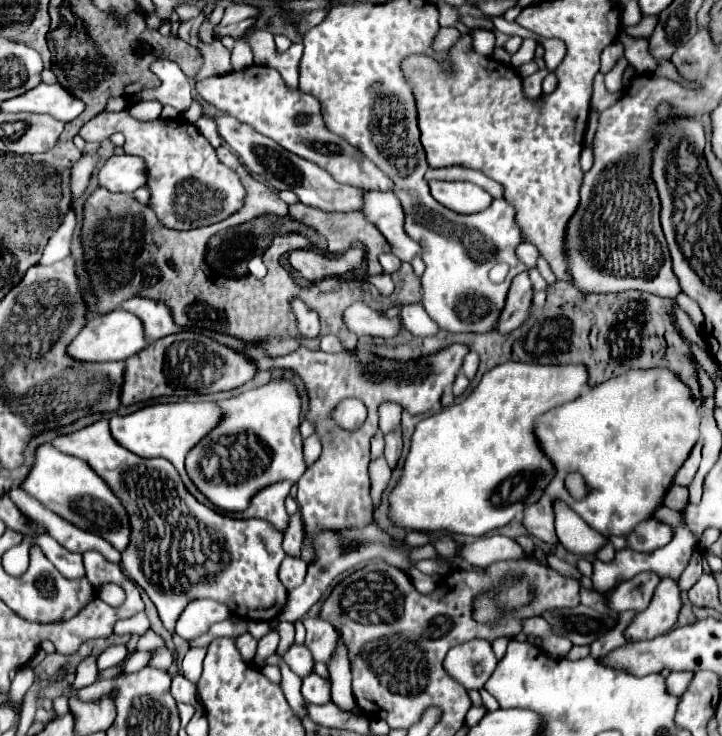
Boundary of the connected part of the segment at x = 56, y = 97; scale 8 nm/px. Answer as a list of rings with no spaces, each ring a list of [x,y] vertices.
[[[42,82],[40,86],[32,88],[28,94],[2,102],[2,110],[52,114],[54,118],[60,118],[62,122],[70,122],[84,112],[84,102],[68,94],[68,90],[58,82],[56,84]]]

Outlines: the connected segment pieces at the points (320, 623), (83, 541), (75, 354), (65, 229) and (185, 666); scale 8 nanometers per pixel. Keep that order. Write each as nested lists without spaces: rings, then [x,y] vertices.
[[[304,618],[306,628],[306,646],[312,652],[316,662],[328,662],[336,648],[336,630],[322,618]]]
[[[10,490],[8,494],[26,516],[30,516],[32,520],[38,520],[40,524],[44,524],[48,528],[48,534],[52,538],[56,538],[70,552],[80,552],[82,554],[86,550],[98,550],[108,560],[120,562],[120,552],[116,548],[112,548],[104,538],[70,524],[68,520],[60,518],[56,512],[48,510],[46,506],[40,506],[40,502],[36,502],[36,498],[30,496],[24,490]]]
[[[116,308],[108,314],[96,316],[88,322],[88,326],[74,338],[72,346],[68,346],[68,354],[80,362],[110,362],[110,360],[128,360],[130,356],[138,354],[140,350],[146,348],[146,336],[144,336],[144,326],[140,318],[134,314]]]
[[[70,208],[70,212],[64,216],[60,228],[48,240],[48,244],[46,244],[40,259],[40,264],[52,264],[52,262],[56,262],[56,260],[70,254],[70,244],[72,244],[74,228],[76,228],[76,212],[74,212],[74,208]]]
[[[190,648],[188,654],[182,660],[182,674],[190,680],[190,682],[198,682],[202,676],[202,660],[206,656],[207,648]]]

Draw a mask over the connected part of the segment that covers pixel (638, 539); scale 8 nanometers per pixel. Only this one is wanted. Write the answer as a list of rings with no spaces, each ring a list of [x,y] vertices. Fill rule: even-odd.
[[[650,518],[648,522],[642,522],[628,538],[628,546],[636,552],[654,552],[656,548],[662,548],[666,546],[674,536],[674,530],[672,526],[656,520],[656,518]]]

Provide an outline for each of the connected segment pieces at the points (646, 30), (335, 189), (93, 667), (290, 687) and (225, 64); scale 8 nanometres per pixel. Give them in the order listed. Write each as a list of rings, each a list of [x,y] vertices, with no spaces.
[[[648,16],[644,18],[642,22],[638,22],[636,26],[626,26],[626,34],[632,36],[632,38],[648,38],[652,32],[654,32],[654,26],[656,26],[656,16]]]
[[[218,116],[216,118],[216,128],[218,134],[224,138],[224,142],[240,156],[242,164],[260,180],[264,180],[268,186],[276,190],[292,190],[298,194],[302,204],[316,206],[320,210],[332,210],[332,212],[352,212],[352,210],[362,210],[364,206],[364,190],[346,186],[346,184],[336,184],[320,166],[280,148],[272,138],[266,138],[252,130],[248,124],[232,118],[232,116]]]
[[[89,656],[84,659],[75,670],[76,678],[71,684],[74,690],[83,688],[94,683],[97,680],[98,668],[96,658]]]
[[[273,654],[270,658],[268,658],[268,664],[279,666],[281,672],[280,687],[285,695],[285,698],[294,713],[300,719],[306,717],[308,712],[307,709],[303,707],[304,698],[300,692],[302,683],[301,678],[292,672],[288,665],[276,654]]]
[[[214,42],[210,48],[206,48],[204,64],[202,64],[202,70],[198,72],[196,80],[204,80],[204,78],[214,76],[214,74],[226,74],[230,70],[232,70],[232,66],[230,66],[230,50],[226,50],[222,46],[222,42]]]

